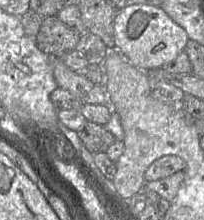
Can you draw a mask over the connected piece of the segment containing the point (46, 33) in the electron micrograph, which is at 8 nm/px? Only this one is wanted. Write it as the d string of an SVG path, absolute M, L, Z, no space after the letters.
M57 16L44 17L35 37L38 48L52 58L62 58L76 49L80 34L68 28Z

